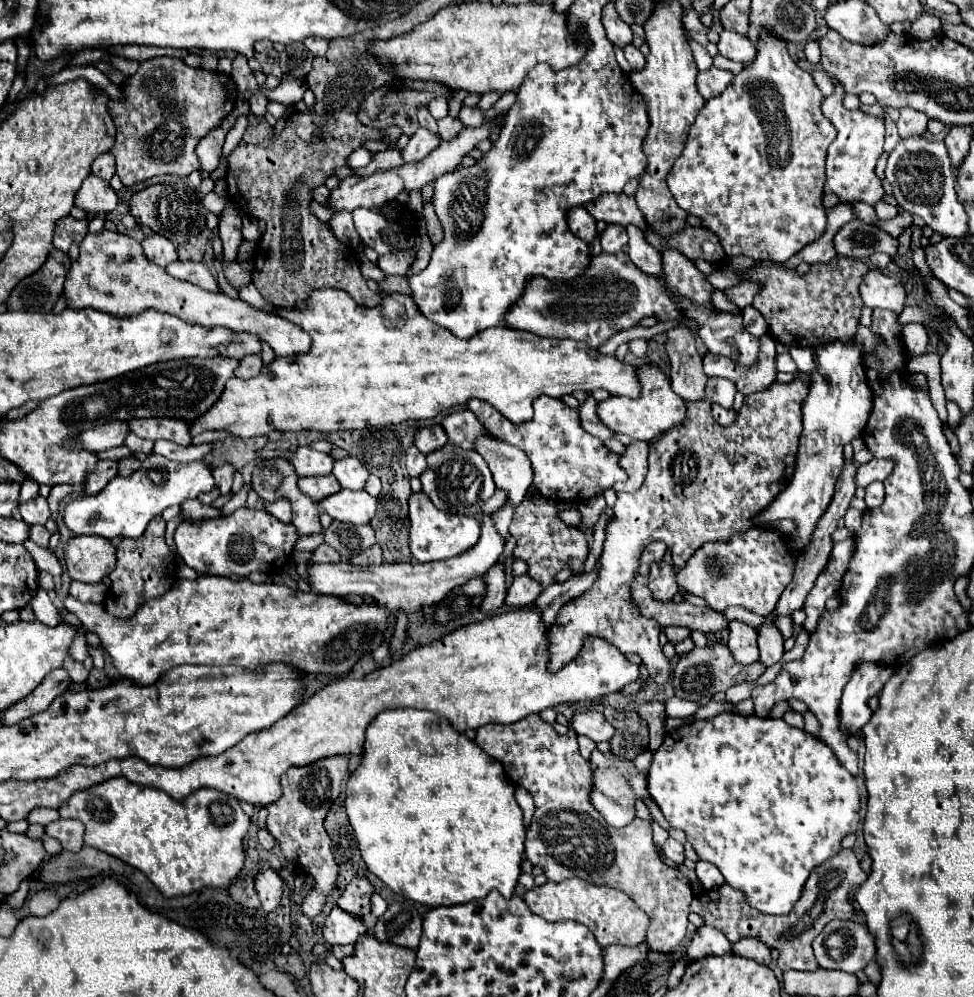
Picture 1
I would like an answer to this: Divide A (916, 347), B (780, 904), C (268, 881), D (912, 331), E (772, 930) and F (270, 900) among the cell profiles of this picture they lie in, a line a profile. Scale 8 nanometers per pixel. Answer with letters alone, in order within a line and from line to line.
A D
B
C F
E

